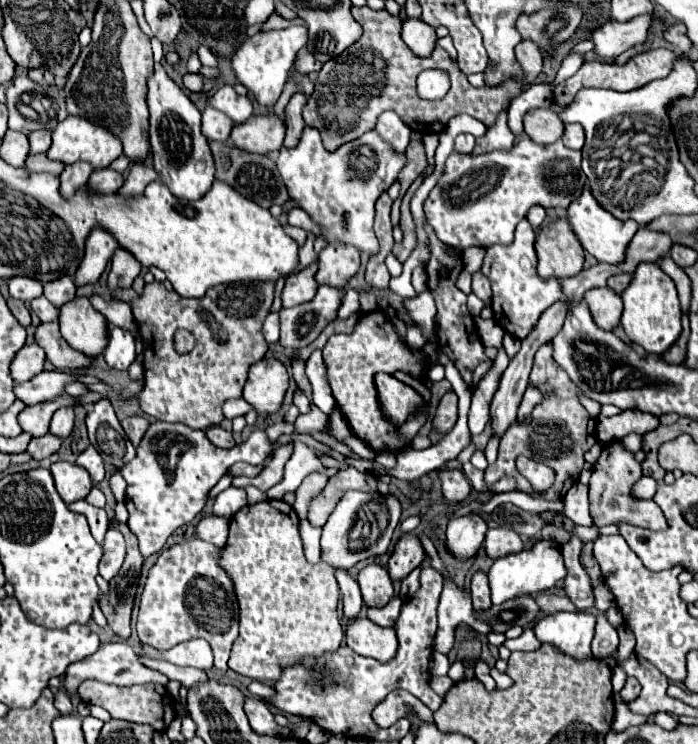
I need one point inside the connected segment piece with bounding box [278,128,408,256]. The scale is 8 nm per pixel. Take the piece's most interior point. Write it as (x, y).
(338, 189)

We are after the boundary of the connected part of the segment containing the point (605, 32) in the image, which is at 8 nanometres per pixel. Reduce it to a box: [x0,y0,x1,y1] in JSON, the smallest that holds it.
[592,16,654,58]

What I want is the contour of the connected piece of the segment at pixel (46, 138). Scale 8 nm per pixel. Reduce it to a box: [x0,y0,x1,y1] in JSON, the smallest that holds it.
[30,130,52,152]

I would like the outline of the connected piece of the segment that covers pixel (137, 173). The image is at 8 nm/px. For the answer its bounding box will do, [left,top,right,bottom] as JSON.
[118,164,158,196]

